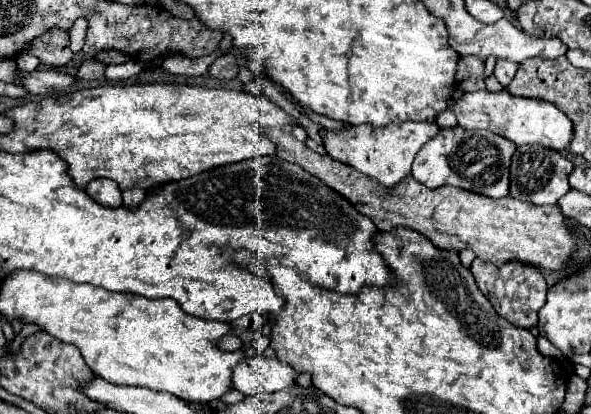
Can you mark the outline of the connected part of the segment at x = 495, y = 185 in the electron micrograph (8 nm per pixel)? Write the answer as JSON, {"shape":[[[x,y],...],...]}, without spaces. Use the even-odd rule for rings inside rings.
{"shape":[[[441,128],[437,138],[431,138],[413,162],[413,178],[427,188],[441,188],[445,184],[477,192],[489,198],[503,198],[509,194],[509,162],[517,146],[503,136],[489,130]]]}

